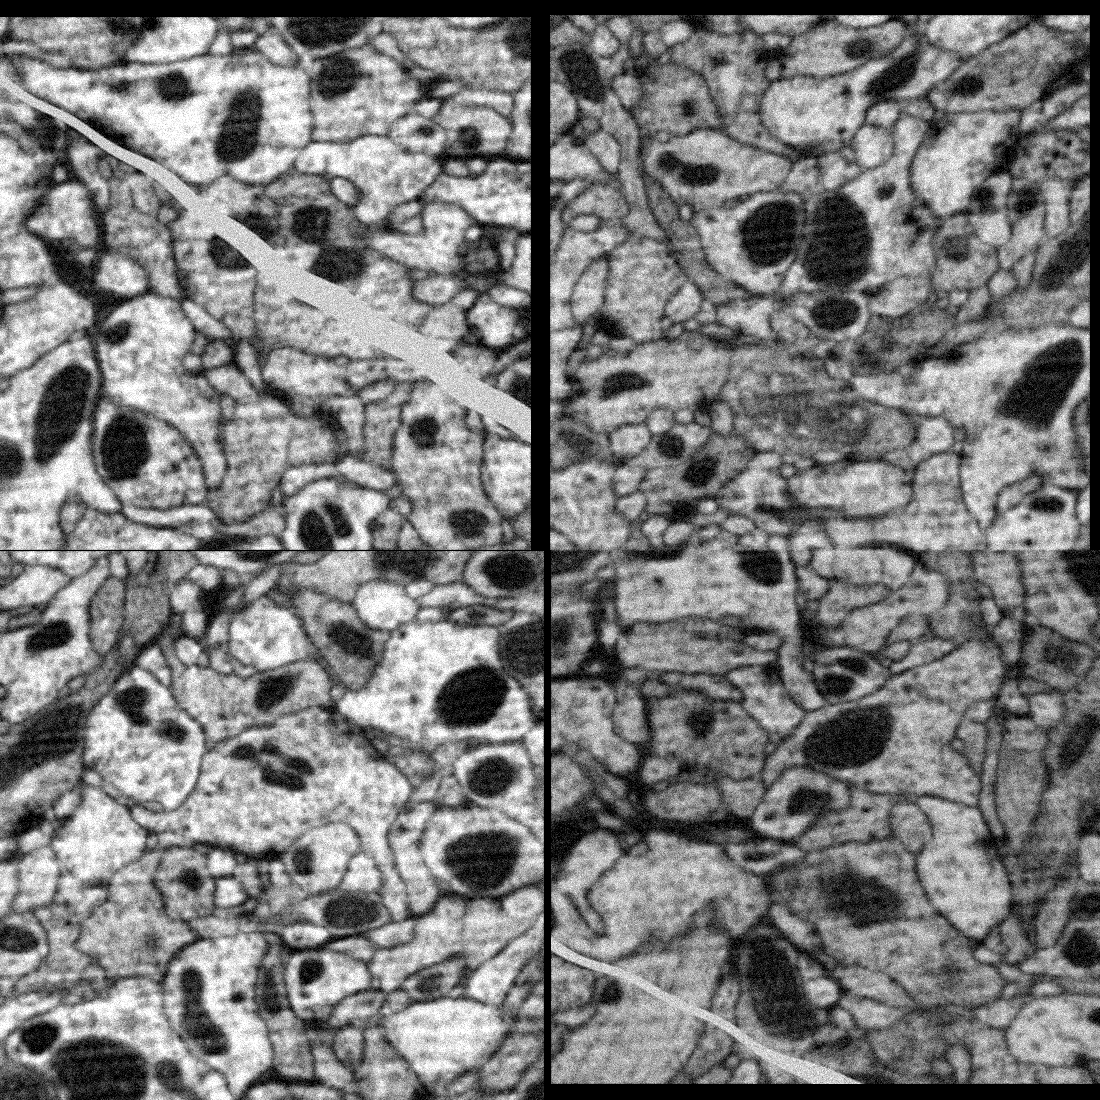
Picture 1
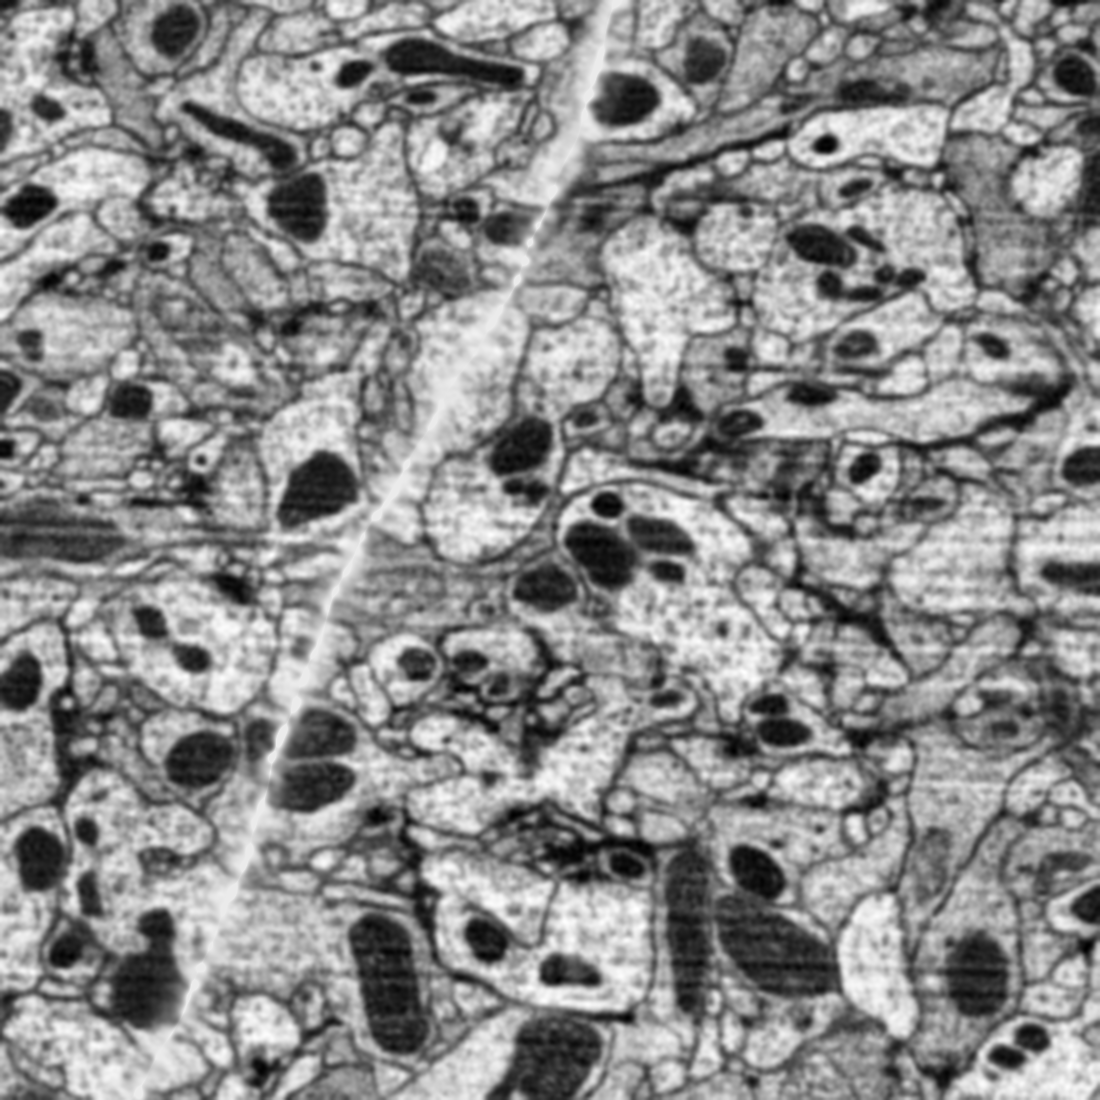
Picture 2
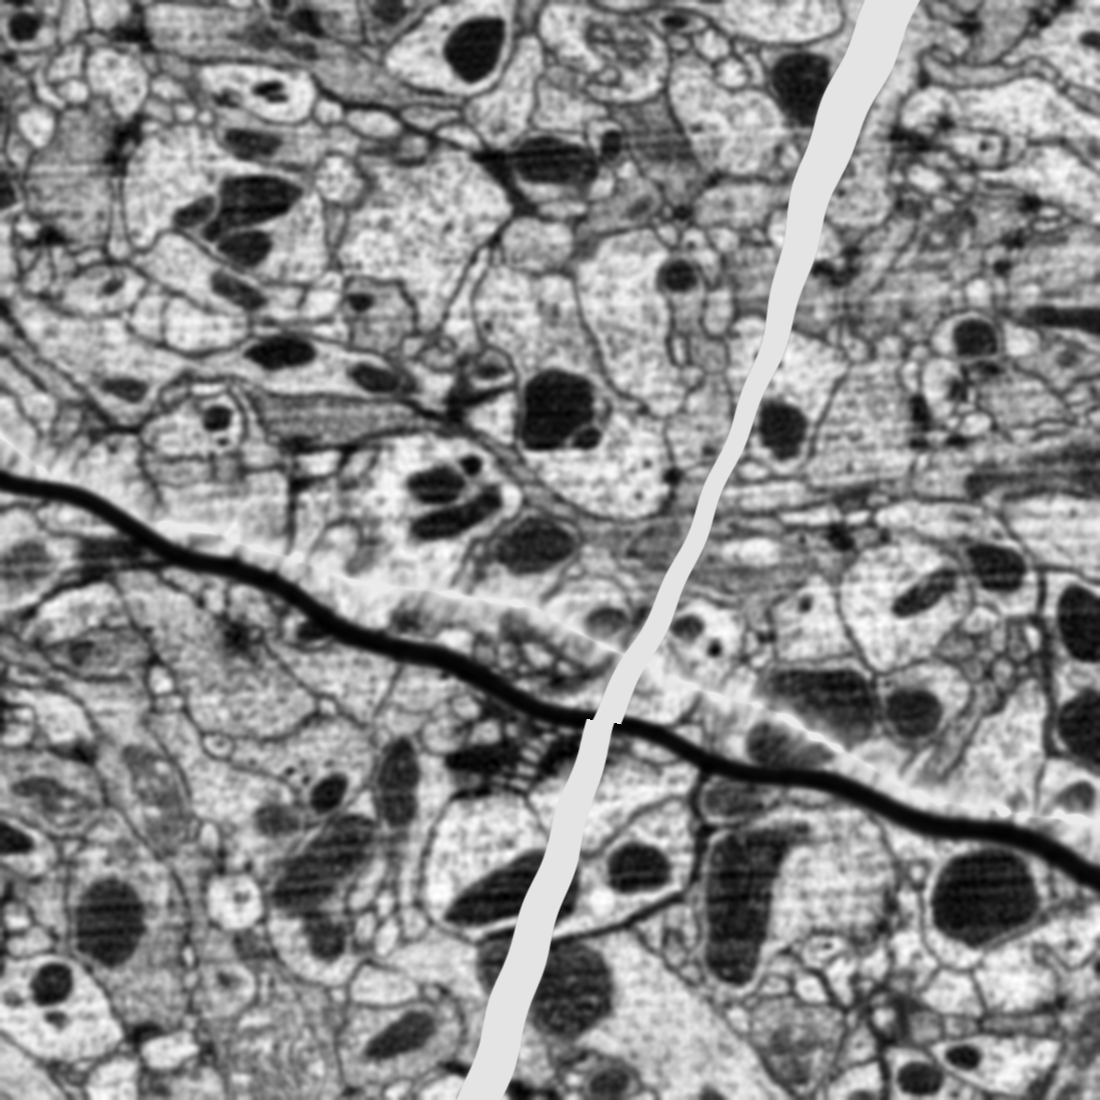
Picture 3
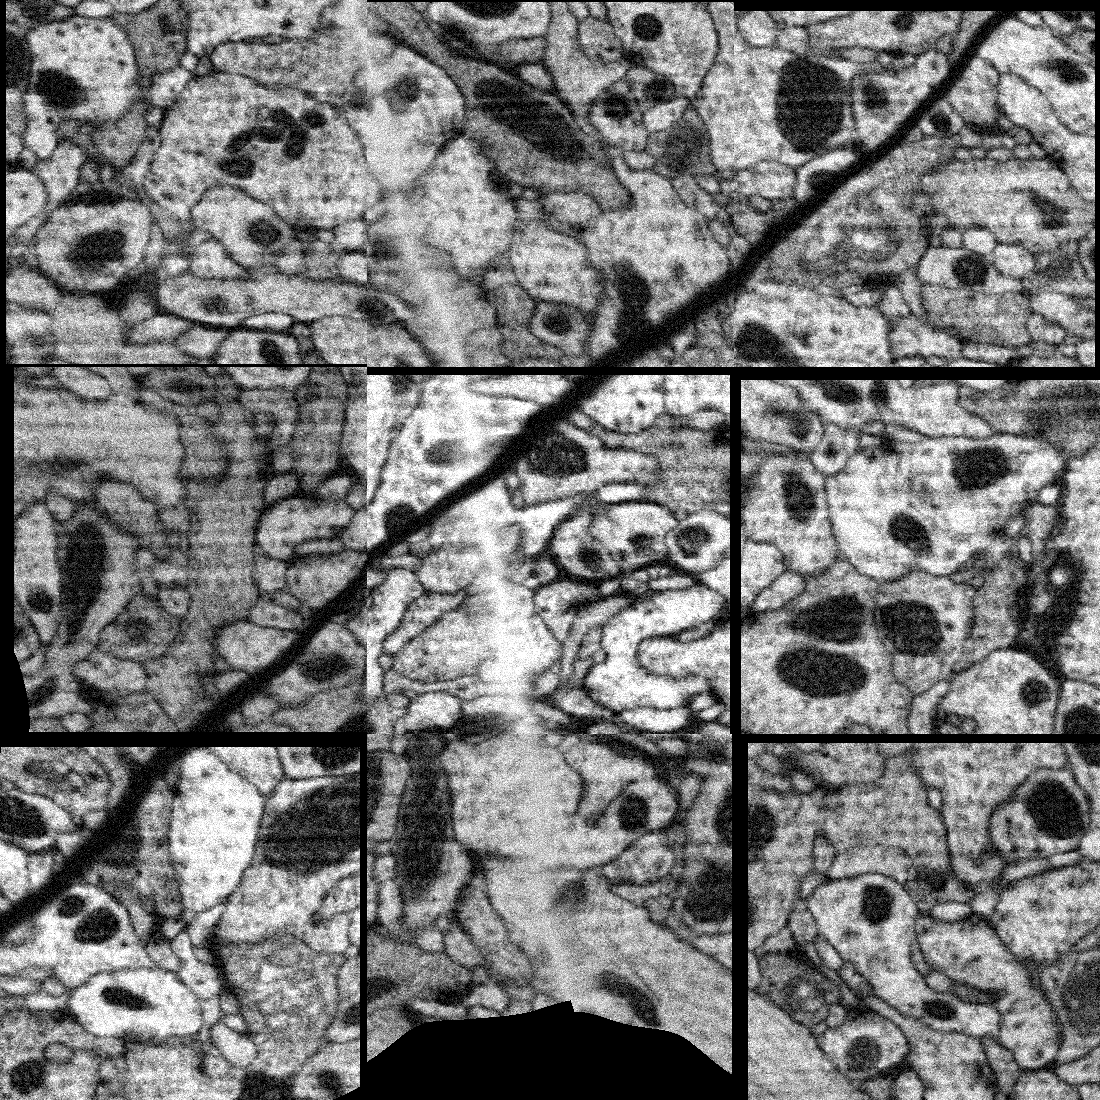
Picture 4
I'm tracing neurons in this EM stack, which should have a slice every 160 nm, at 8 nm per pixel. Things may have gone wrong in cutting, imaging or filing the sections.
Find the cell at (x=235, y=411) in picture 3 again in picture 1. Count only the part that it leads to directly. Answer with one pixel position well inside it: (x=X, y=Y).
(x=315, y=978)

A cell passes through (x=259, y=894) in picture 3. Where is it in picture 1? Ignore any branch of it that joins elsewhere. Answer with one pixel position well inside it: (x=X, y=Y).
(x=960, y=866)

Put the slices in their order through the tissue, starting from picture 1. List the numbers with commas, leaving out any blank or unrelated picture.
1, 4, 2, 3

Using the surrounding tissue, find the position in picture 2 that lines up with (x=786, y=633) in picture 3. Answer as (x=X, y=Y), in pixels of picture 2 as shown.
(x=320, y=667)

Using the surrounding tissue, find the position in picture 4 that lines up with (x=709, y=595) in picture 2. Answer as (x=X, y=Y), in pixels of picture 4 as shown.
(x=418, y=492)

